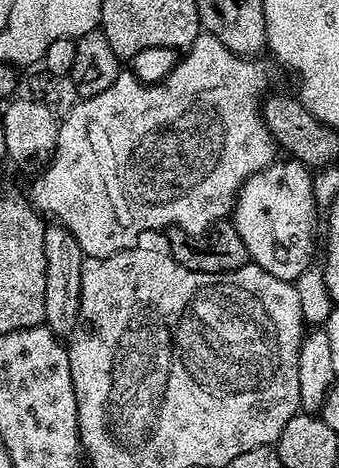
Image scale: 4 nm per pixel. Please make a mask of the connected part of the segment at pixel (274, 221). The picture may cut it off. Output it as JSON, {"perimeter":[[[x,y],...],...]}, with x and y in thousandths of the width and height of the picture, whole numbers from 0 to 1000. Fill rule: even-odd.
{"perimeter":[[[817,340],[708,402],[678,476],[714,502],[740,564],[867,605],[923,573],[920,538],[938,532],[932,444],[932,397],[912,355],[870,340]]]}

